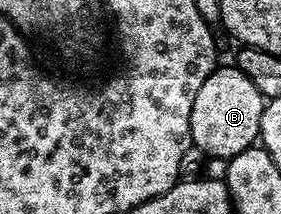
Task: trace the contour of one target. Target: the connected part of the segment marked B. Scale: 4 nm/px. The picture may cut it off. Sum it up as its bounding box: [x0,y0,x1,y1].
[191,66,265,158]

